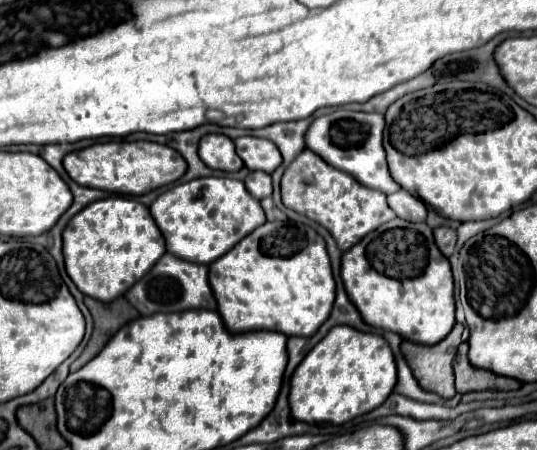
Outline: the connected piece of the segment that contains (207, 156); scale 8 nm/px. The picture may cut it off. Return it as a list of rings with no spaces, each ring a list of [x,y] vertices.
[[[207,133],[199,141],[199,157],[215,171],[239,171],[243,161],[235,153],[235,145],[227,135]]]

